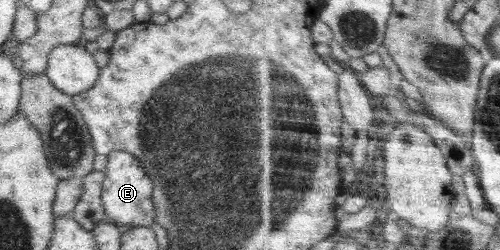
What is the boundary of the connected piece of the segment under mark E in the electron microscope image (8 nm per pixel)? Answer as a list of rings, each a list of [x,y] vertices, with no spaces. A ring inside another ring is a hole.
[[[126,151],[108,153],[105,179],[102,183],[104,210],[113,223],[121,225],[149,227],[155,219],[152,191],[154,183],[140,166],[139,160]]]

